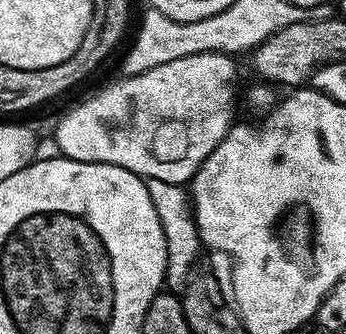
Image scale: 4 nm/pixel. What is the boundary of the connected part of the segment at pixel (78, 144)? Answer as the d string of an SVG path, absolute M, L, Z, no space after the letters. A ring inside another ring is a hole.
M220 52L196 53L195 56L177 58L165 62L139 75L118 77L115 83L95 93L91 99L74 107L58 123L54 139L63 156L76 161L120 165L141 175L143 179L156 178L161 181L186 185L193 180L200 165L224 141L236 122L234 98L239 98L238 67L229 54Z

